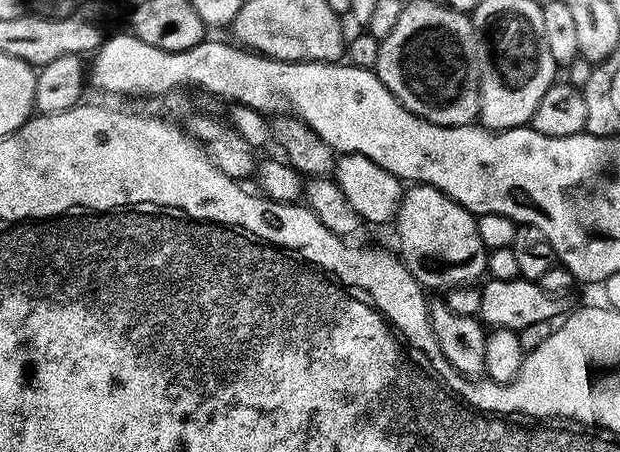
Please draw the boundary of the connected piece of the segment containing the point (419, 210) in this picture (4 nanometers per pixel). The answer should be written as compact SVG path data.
M411 184L403 192L402 201L398 205L396 226L398 225L398 249L406 270L418 280L423 290L439 289L445 291L458 285L474 285L481 273L487 272L486 258L488 248L481 241L477 229L475 214L468 212L460 203L456 203L448 195L444 195L431 185Z

